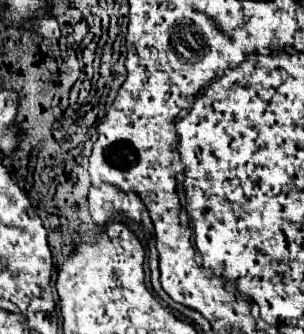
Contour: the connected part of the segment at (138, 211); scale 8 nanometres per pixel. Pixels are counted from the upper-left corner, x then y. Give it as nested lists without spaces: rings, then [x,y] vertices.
[[[102,183],[100,187],[90,187],[88,203],[90,203],[92,219],[96,221],[98,227],[104,227],[106,221],[118,217],[118,213],[124,213],[126,217],[136,219],[136,223],[142,227],[142,231],[152,233],[150,217],[146,215],[146,219],[144,219],[146,207],[142,205],[142,199],[138,199],[138,193],[134,193],[134,191],[124,193],[116,185]]]

